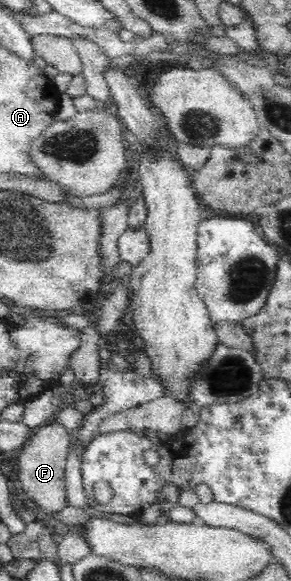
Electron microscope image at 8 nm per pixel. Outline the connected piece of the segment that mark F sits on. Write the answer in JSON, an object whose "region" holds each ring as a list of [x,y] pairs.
{"region":[[[51,420],[37,428],[30,442],[26,442],[22,447],[18,469],[22,489],[26,498],[36,503],[41,509],[40,512],[48,516],[62,513],[69,506],[65,486],[65,468],[72,444],[72,438],[64,426]]]}

